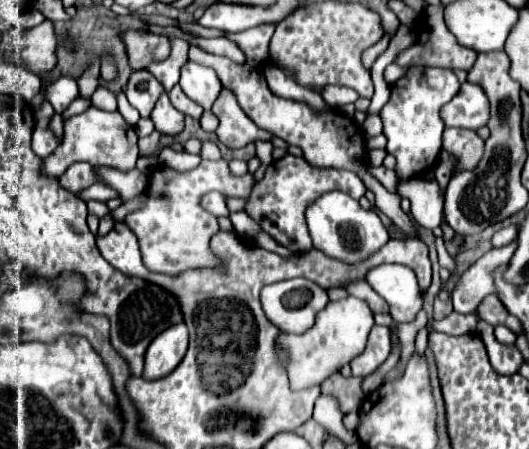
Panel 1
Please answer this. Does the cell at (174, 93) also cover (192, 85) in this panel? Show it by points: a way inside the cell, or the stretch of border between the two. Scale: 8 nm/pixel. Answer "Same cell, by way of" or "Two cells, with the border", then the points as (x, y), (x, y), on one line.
Two cells, with the border (178, 85), (181, 86), (183, 92), (191, 100), (200, 104), (204, 111)

